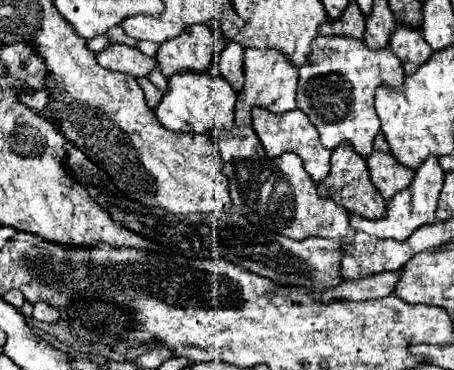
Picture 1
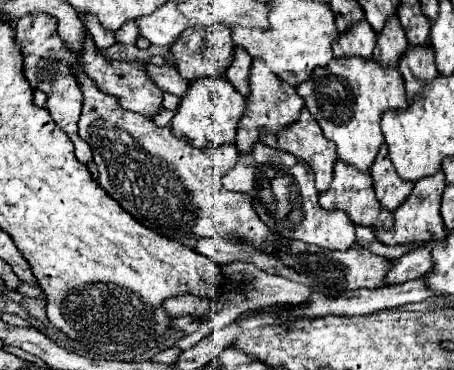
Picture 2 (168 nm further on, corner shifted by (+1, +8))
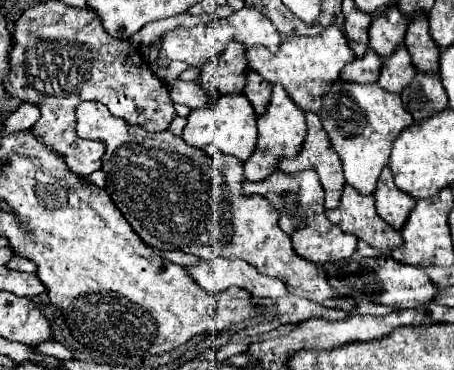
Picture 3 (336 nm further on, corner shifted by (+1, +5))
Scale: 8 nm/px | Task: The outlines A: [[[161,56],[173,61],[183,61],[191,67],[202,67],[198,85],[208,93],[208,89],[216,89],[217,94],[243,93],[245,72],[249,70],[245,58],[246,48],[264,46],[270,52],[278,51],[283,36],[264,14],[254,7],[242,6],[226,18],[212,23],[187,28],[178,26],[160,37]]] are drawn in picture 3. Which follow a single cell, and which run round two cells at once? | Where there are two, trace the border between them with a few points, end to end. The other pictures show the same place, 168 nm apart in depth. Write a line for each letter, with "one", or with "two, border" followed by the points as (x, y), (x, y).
A: two, border (245, 48), (236, 40), (231, 40), (216, 59), (210, 59), (202, 67)

